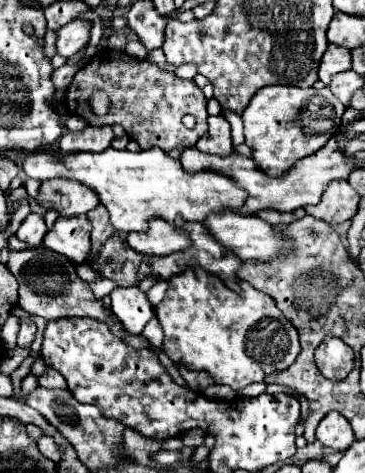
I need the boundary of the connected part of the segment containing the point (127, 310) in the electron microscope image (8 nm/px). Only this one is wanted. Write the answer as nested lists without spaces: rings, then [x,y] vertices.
[[[119,287],[109,293],[111,309],[131,335],[139,335],[149,319],[155,317],[153,305],[139,287]]]

